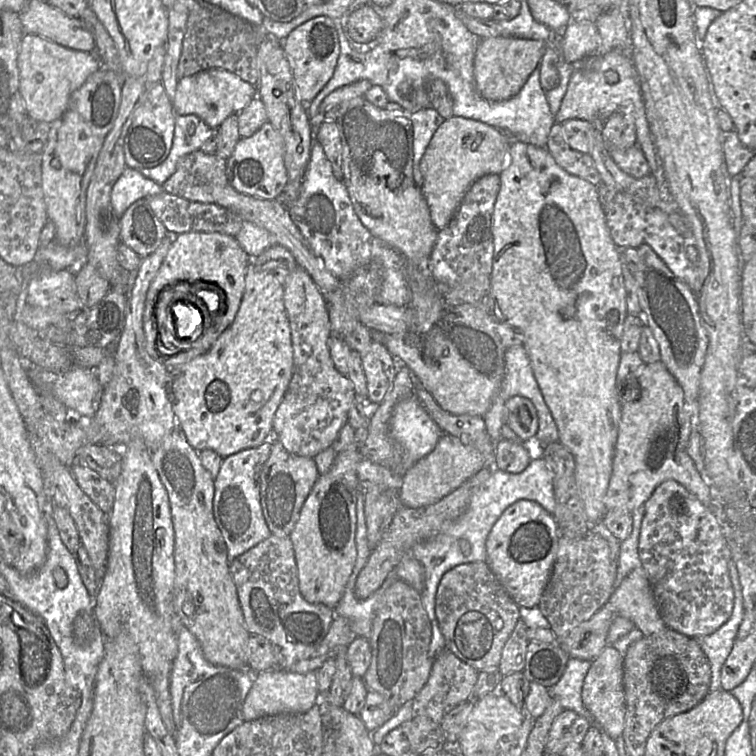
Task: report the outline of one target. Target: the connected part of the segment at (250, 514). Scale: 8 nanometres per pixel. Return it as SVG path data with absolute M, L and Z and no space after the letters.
M273 437L258 447L244 449L223 458L214 480L214 519L227 547L229 566L235 558L272 535L260 503L260 474L270 456L272 439Z

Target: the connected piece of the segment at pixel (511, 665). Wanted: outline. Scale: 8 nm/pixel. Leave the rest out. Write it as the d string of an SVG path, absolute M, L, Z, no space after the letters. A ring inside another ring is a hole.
M519 619L506 641L498 667L503 677L524 670L527 646L529 644L527 629L528 627L525 623Z

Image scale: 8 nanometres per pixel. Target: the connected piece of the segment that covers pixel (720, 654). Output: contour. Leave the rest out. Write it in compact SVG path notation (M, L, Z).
M733 561L729 562L728 569L734 591L734 606L730 618L711 635L693 637L707 656L711 666L710 692L720 689L721 668L733 648L744 615L742 588L738 571Z

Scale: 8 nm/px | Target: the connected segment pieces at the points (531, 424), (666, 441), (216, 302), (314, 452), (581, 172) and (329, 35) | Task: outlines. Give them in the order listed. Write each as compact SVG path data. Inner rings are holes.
M513 396L505 402L505 424L520 441L535 438L538 416L533 403L526 397Z
M662 361L645 364L637 372L637 378L641 387L640 398L621 406L621 418L613 454L612 474L604 498L607 511L624 509L632 513L649 500L657 486L667 480L678 482L704 506L712 507L714 490L704 474L696 469L692 458L687 453L689 438L697 415L697 402L686 403L682 387Z
M192 231L180 233L172 237L172 242L167 255L165 256L160 269L150 284L146 298L154 299L155 308L156 305L158 305L157 311L160 312L164 303L164 301L161 301L161 299L165 294L174 292L166 298L166 300L169 299L169 301L166 303L166 306L169 306L172 301L174 301L176 305L181 302L186 303L187 300L184 298L184 296L190 296L190 292L194 291L192 288L183 286L171 289L174 285L180 283L188 283L191 285L208 284L203 285L206 289L203 289L203 296L207 301L207 306L203 303L201 304L201 307L205 312L204 327L197 332L198 335L195 337L198 338L196 340L190 340L192 341L192 351L197 352L197 354L194 355L194 357L192 357L190 360L206 353L212 347L218 337L235 320L245 291L245 278L250 263L251 258L241 248L234 236L218 232ZM210 287L216 287L219 291L221 291L223 293L224 300L224 312L215 319L212 319L212 324L216 332L211 332L211 330L208 329L211 325L209 312L212 313L220 307L220 298L215 291L210 289Z
M301 267L290 271L284 284L284 306L288 316L294 359L294 373L289 388L280 403L273 420L273 437L291 454L315 458L321 451L332 446L338 432L348 422L348 411L358 398L354 384L337 371L331 359L328 339L332 336L327 302L312 280Z
M554 122L548 135L547 150L555 162L566 172L598 187L602 183L601 176L591 154L572 149L563 139L561 124Z
M318 16L296 27L282 43L302 103L310 103L330 80L340 53L338 34L331 18Z

